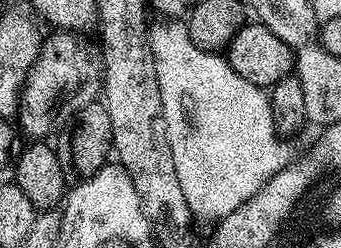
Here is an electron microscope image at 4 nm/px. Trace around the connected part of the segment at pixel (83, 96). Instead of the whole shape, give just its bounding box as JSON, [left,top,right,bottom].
[17,30,104,138]

